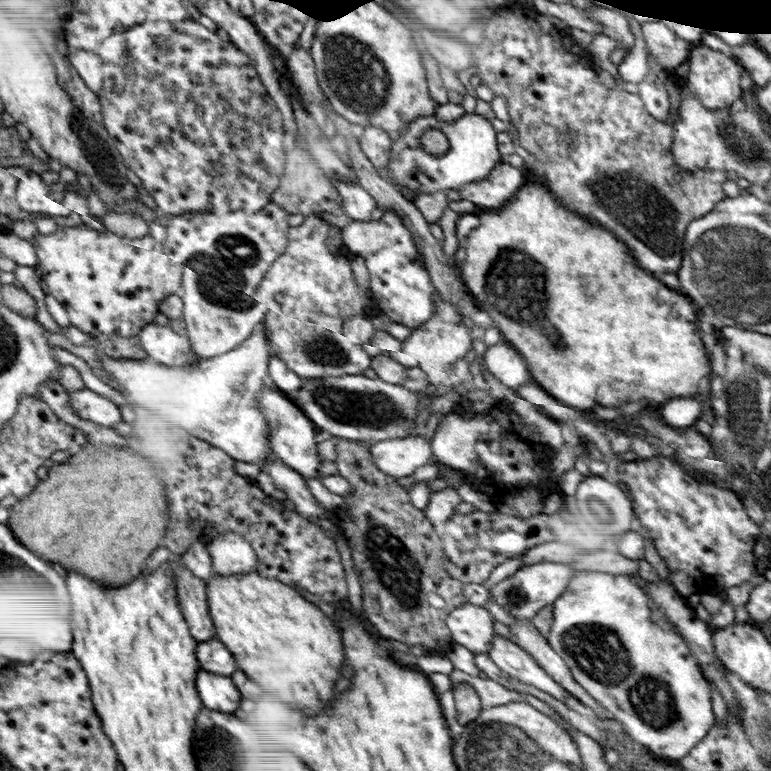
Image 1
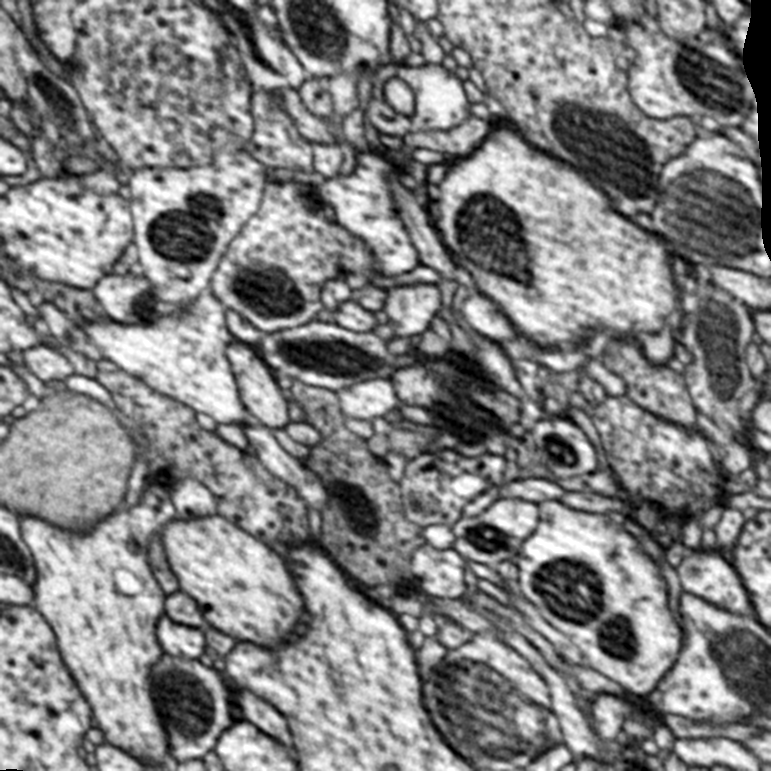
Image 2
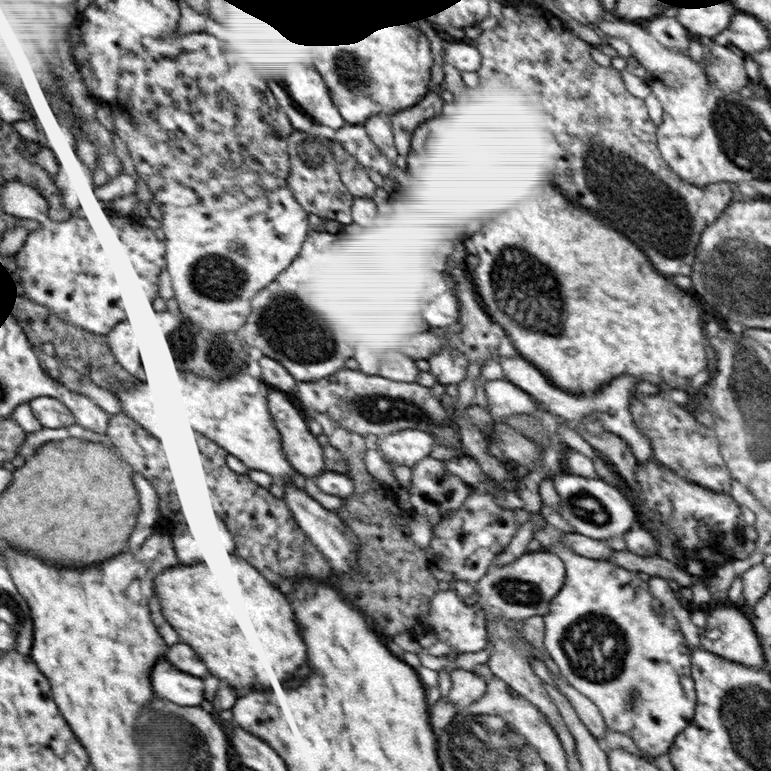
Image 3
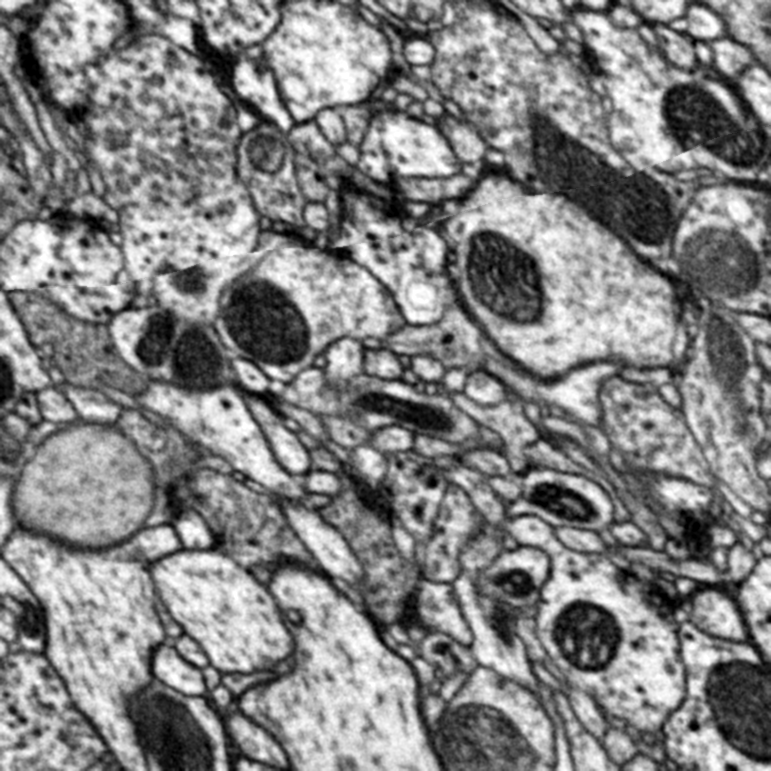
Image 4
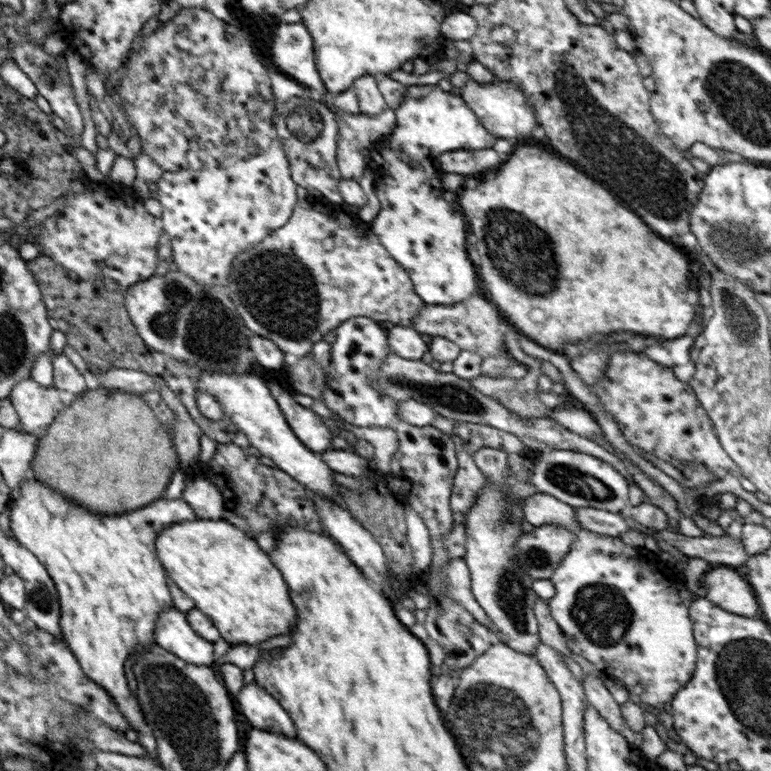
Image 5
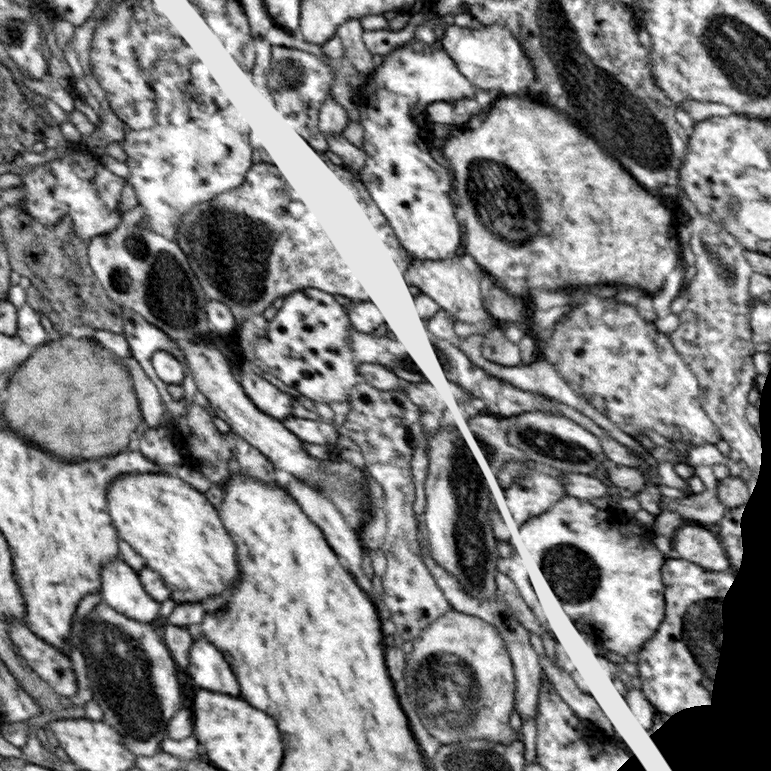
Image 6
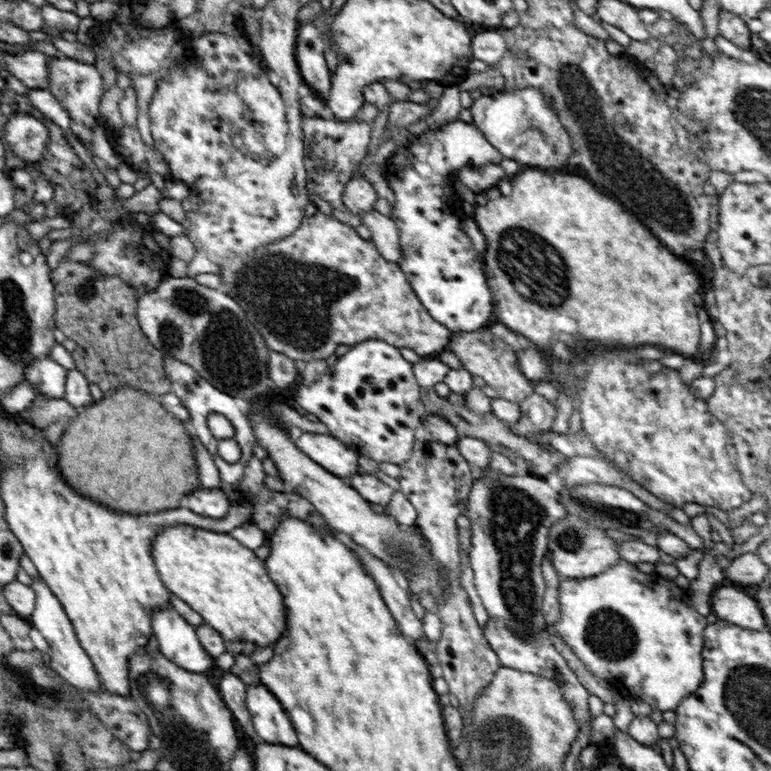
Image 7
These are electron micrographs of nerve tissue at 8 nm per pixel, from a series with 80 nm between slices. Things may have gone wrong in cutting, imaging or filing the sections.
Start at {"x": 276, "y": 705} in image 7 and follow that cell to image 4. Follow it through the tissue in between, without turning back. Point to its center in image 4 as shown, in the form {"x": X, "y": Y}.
{"x": 256, "y": 744}

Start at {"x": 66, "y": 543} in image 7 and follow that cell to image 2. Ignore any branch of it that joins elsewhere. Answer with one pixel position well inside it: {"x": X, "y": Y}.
{"x": 96, "y": 589}

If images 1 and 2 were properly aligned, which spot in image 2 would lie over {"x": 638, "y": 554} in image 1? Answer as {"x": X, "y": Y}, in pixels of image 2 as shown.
{"x": 602, "y": 491}

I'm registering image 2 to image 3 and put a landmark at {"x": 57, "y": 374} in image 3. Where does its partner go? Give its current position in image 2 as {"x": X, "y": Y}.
{"x": 47, "y": 326}

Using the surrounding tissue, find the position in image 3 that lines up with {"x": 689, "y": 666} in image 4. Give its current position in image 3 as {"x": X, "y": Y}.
{"x": 698, "y": 682}

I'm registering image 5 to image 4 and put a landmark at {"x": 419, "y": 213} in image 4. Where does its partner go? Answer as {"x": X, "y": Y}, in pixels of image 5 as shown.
{"x": 456, "y": 186}

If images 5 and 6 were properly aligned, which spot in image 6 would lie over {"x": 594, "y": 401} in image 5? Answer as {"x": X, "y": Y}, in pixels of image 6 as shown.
{"x": 568, "y": 360}

